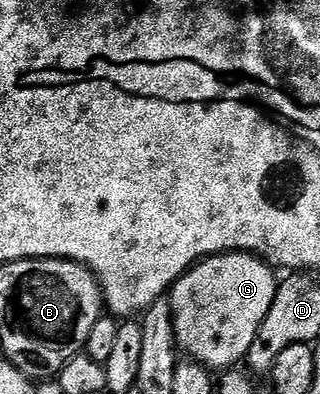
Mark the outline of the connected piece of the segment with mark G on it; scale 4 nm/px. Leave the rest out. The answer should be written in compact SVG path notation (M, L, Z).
M245 252L216 254L191 266L168 294L179 351L187 359L194 359L214 372L226 372L237 367L237 362L249 355L260 332L260 324L264 324L264 316L268 316L268 308L272 308L272 300L276 300L280 278L274 274L277 274L275 267L265 258Z

